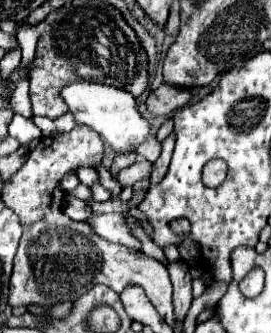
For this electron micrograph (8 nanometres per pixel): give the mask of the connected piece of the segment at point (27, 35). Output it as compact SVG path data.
M28 26L22 28L18 32L18 42L20 42L20 50L22 50L22 62L20 62L20 70L25 71L34 58L34 50L36 50L36 42L38 42L38 30L36 26Z

